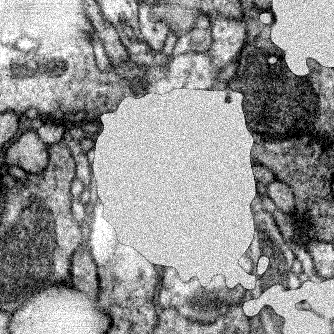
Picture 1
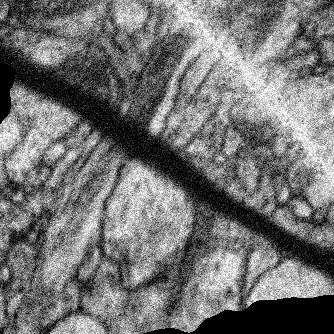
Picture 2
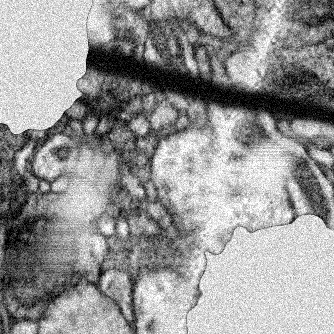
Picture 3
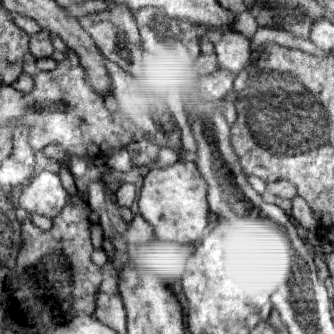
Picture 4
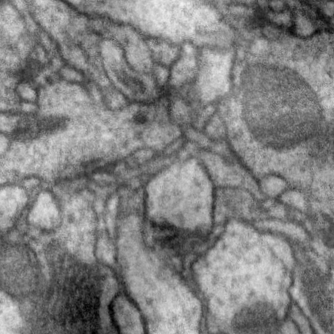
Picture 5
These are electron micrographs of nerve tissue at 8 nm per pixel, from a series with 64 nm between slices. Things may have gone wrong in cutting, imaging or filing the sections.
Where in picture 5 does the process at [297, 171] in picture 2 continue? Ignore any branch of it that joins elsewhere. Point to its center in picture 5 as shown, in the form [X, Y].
[45, 213]

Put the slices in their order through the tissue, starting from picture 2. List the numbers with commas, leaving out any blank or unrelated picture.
2, 3, 4, 1, 5

